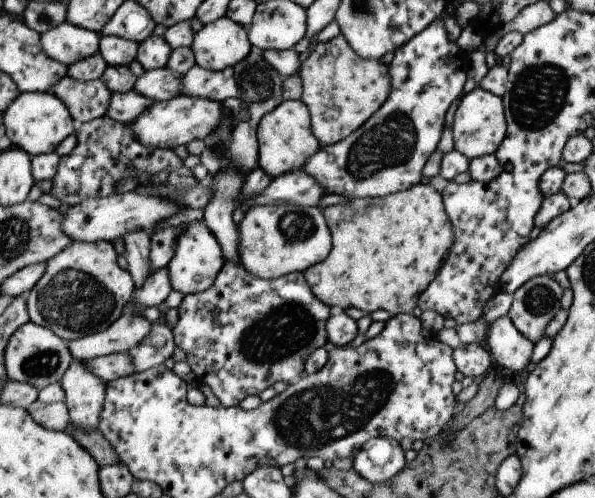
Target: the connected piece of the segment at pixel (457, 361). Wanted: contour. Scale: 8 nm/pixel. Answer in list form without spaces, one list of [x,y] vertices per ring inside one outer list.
[[[476,342],[454,348],[452,350],[452,362],[454,362],[456,372],[464,377],[470,376],[472,379],[493,369],[489,352],[483,344]]]

